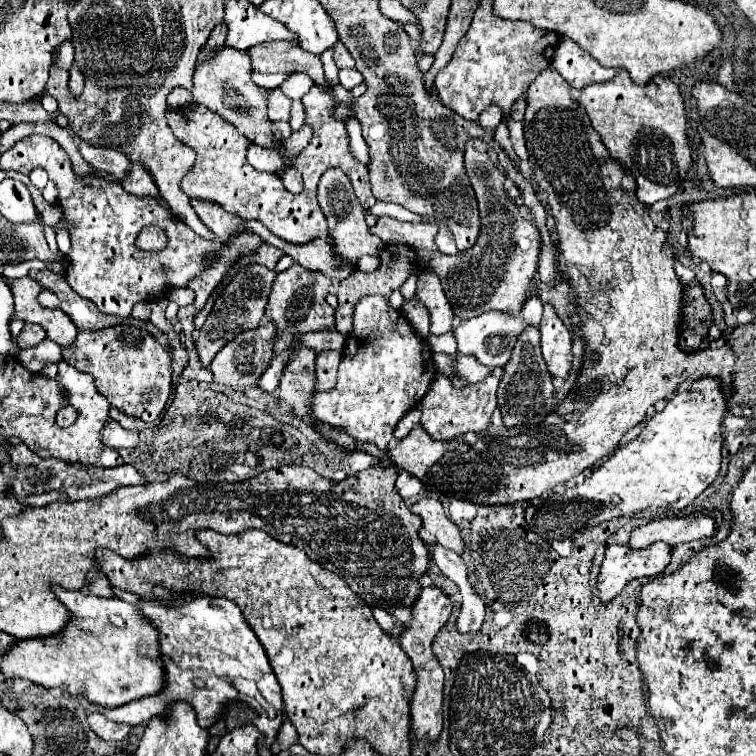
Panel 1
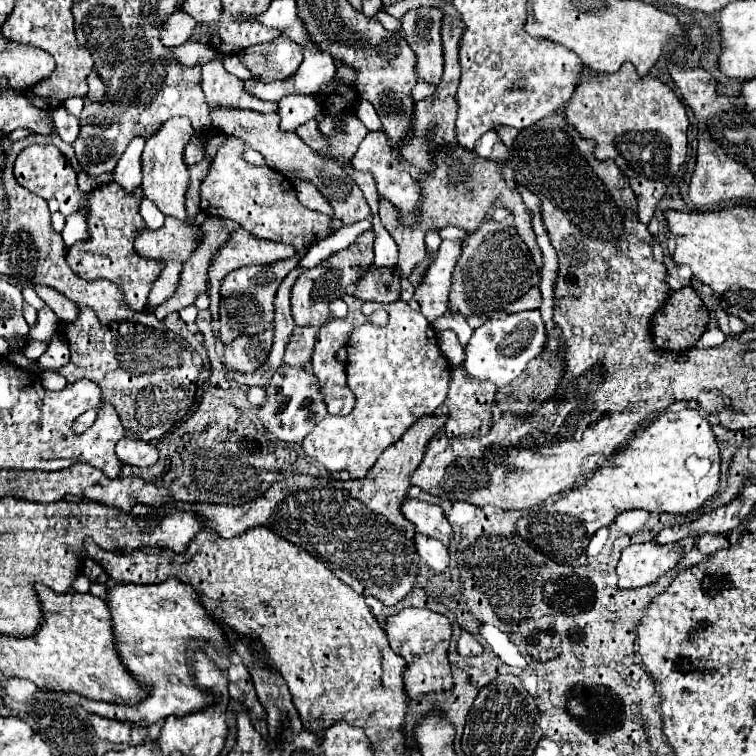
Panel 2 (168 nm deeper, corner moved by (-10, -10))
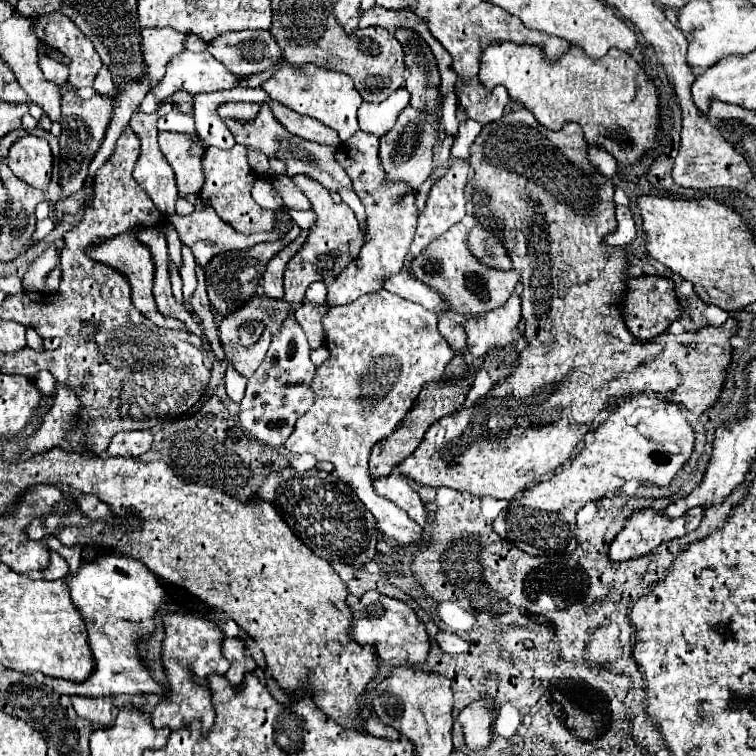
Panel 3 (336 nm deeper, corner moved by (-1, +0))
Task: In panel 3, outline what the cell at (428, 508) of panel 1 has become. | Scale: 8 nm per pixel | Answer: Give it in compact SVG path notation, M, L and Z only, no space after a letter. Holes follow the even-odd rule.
M390 474L386 478L378 478L374 480L374 490L378 496L388 498L390 502L394 502L398 508L402 508L412 520L416 520L420 526L428 524L428 512L424 508L424 502L420 500L420 496L410 488L410 484L406 482L404 476L396 476Z

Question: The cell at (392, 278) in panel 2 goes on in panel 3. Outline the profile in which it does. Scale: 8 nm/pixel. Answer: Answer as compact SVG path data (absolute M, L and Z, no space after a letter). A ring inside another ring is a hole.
M360 130L348 142L340 144L336 150L338 164L352 178L358 198L362 200L368 214L368 240L362 246L358 260L352 266L346 266L330 284L328 284L328 306L350 304L362 294L380 292L384 288L384 280L398 274L404 264L404 256L410 248L410 242L416 232L418 208L416 208L416 190L406 182L388 182L386 172L382 168L382 160L378 156L380 138Z

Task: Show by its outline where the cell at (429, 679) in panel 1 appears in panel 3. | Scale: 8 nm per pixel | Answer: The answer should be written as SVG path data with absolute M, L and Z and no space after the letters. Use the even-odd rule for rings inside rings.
M376 590L366 592L358 604L352 606L354 624L350 634L360 644L372 644L378 650L380 660L398 660L398 662L426 662L430 652L430 636L424 622L418 618L406 602L384 596Z

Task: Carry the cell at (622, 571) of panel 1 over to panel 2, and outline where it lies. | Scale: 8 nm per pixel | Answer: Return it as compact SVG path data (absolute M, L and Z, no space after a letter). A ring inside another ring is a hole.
M693 538L673 542L671 546L659 546L657 542L629 544L621 552L621 560L617 564L619 588L639 588L653 584L659 576L671 570L685 556L685 552L693 548L693 544Z

